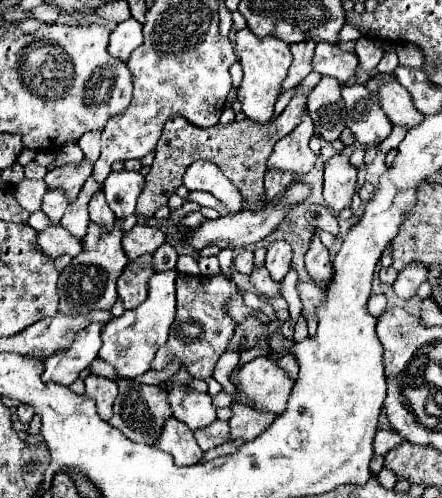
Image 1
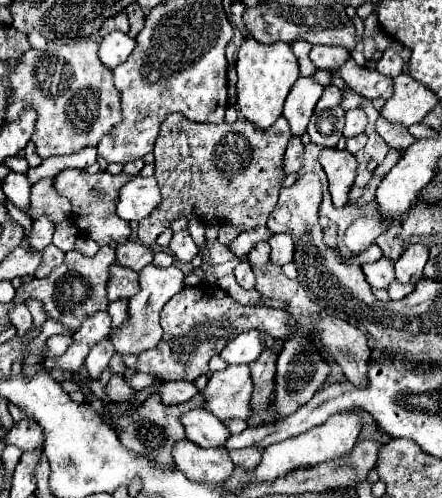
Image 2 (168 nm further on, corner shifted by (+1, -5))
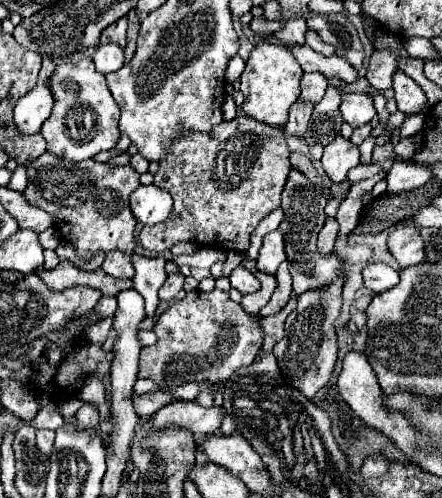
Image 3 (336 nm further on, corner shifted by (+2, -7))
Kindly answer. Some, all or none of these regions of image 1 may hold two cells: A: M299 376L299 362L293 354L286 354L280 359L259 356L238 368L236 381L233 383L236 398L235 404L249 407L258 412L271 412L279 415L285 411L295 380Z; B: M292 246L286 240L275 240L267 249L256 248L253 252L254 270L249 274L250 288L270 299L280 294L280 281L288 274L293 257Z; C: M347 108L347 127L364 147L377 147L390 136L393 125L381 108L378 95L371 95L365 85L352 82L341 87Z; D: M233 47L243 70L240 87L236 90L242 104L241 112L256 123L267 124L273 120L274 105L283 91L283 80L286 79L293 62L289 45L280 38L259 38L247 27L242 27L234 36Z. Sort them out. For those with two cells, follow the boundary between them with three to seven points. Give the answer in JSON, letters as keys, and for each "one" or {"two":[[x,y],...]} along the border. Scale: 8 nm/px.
{"A":{"two":[[276,360],[277,365],[294,381]]},"B":{"two":[[267,249],[264,255],[265,267],[269,275],[279,283]]},"C":"one","D":"one"}

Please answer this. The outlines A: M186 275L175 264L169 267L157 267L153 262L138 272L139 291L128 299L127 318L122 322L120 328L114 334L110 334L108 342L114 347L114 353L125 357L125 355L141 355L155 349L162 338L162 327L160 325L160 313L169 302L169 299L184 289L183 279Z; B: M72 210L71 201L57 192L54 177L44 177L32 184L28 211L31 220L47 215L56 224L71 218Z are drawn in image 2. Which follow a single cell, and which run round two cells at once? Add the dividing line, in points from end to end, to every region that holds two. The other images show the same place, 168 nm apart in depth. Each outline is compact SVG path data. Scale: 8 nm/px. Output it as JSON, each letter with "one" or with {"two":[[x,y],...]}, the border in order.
{"A":"one","B":"one"}

